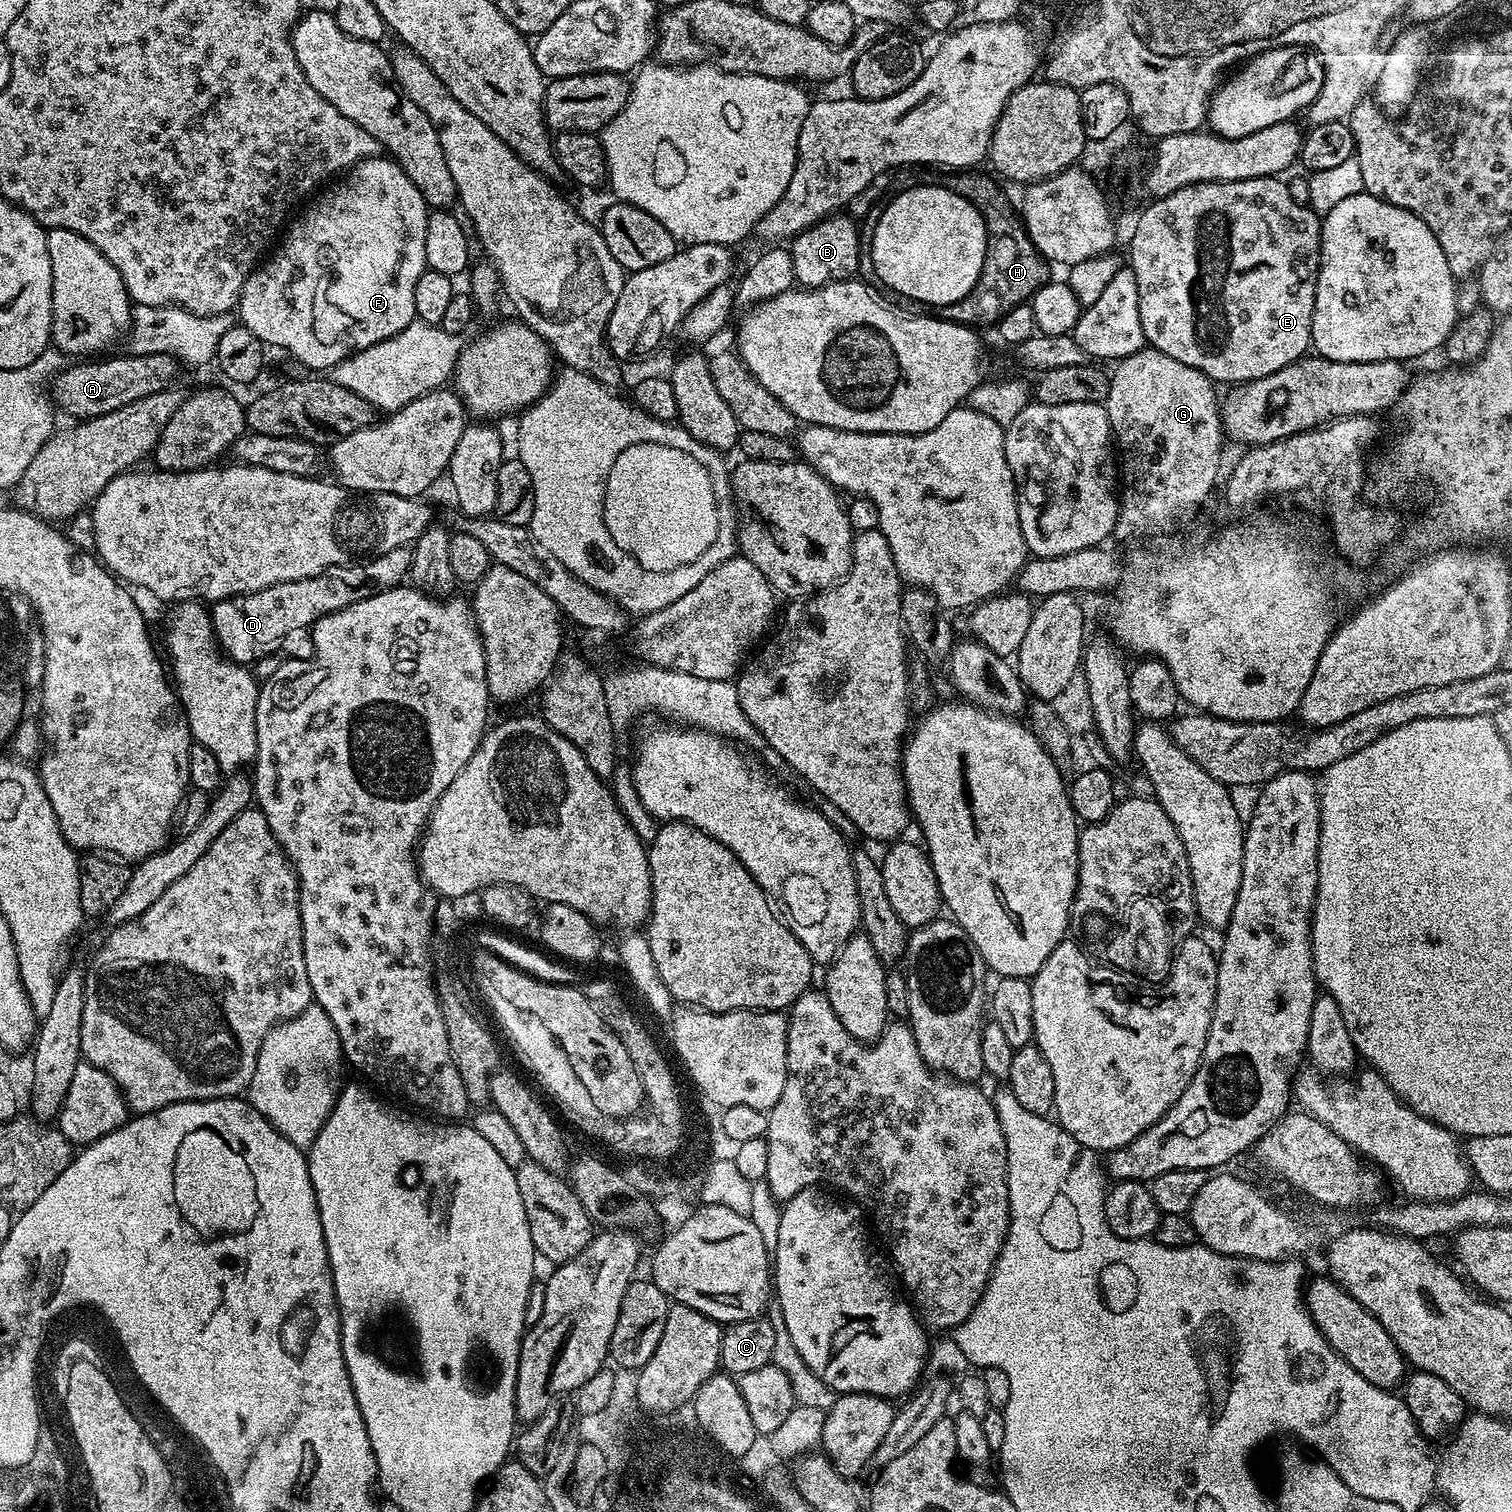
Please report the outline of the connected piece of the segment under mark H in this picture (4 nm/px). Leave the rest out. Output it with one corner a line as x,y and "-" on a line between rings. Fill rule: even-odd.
991,177
990,184
996,188
998,196
982,196
982,190
978,190
978,196
971,196
968,200
982,214
987,234
987,257
984,259
985,267
980,271
979,282
971,288
965,298
958,302
964,306
970,304
972,316
966,316
968,310
960,312
964,316
948,314
948,305
941,305
938,310
939,319
964,327
979,328
978,326
997,325
1010,309
1029,301
1033,293
1048,283
1052,274
1049,261
1045,260
1034,247
1024,228
1024,221
1017,209
1015,212
1003,185
995,177

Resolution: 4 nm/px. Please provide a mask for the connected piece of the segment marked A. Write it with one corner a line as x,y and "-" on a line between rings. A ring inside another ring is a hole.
123,354
113,360
95,362
76,362
65,367
51,381
50,395
53,405
60,408
68,416
76,416
77,421
93,420
95,416
110,414
110,410
118,410
122,406
130,406
130,402
138,402
138,398
146,398
146,394
167,392
177,383
176,367
178,361
170,354
150,354
149,356
134,356

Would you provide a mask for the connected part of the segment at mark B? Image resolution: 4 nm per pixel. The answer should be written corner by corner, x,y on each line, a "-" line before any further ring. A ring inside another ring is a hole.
833,214
819,220
814,226
810,226
805,232
800,232
791,241
790,251
794,262
794,274
796,284
804,288
821,288
823,284
833,284
839,280
851,280
860,271
860,232
857,221
847,214

